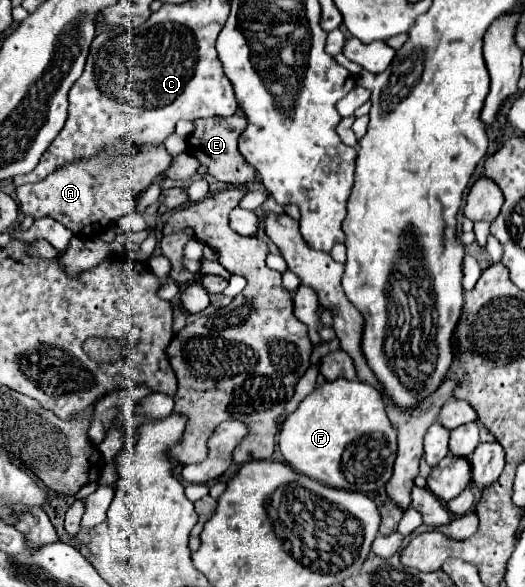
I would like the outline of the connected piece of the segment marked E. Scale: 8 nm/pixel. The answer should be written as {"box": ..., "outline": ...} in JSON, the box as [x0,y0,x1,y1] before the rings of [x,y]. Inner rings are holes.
{"box":[187,116,255,184],"outline":[[[229,116],[229,118],[205,118],[195,122],[195,132],[187,138],[187,152],[193,154],[205,168],[207,172],[225,184],[249,184],[255,178],[255,170],[247,166],[243,156],[237,150],[237,138],[245,128],[245,118],[243,116]]]}

